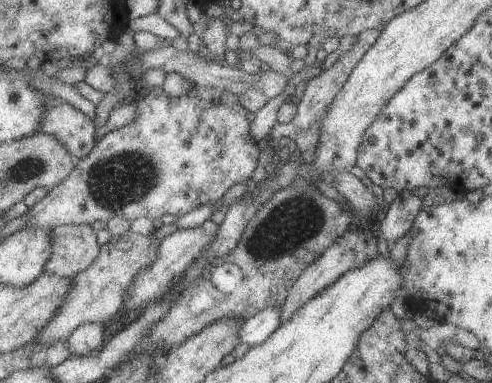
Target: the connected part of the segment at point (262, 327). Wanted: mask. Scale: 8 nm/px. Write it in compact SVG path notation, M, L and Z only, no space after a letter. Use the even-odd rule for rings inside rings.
M266 307L247 318L239 330L240 343L263 343L282 324L282 307Z

